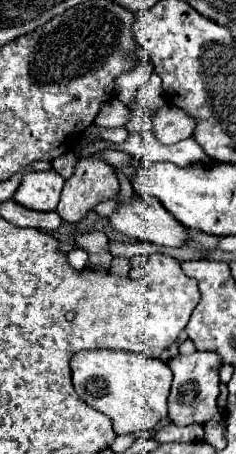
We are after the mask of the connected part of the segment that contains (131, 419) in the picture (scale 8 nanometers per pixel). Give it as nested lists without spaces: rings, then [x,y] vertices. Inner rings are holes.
[[[90,350],[90,352],[78,352],[70,360],[72,368],[72,384],[82,402],[96,408],[98,412],[106,414],[116,434],[136,434],[142,430],[154,432],[162,422],[168,418],[168,396],[170,396],[170,384],[172,384],[172,372],[170,368],[152,356],[146,354],[134,354],[134,352],[122,352],[122,350]]]

